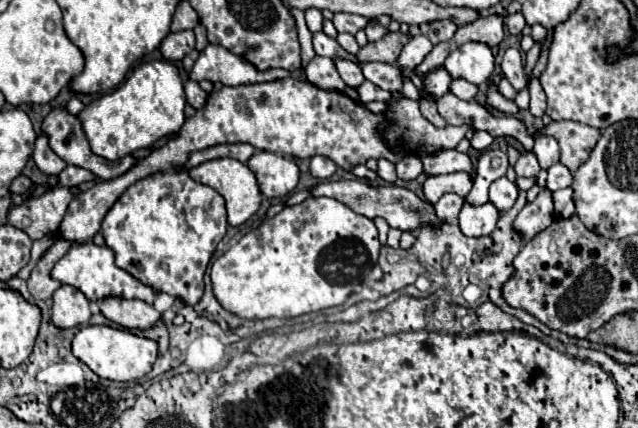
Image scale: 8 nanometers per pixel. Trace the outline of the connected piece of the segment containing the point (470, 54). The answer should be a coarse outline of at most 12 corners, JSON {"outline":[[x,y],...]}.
{"outline":[[465,43],[443,67],[453,79],[481,85],[493,73],[485,43]]}

